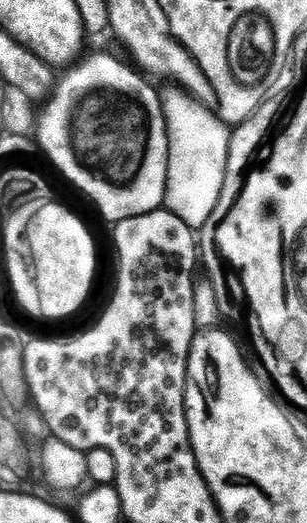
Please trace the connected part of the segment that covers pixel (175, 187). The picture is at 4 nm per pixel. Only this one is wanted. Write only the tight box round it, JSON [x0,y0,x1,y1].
[163,87,232,231]

